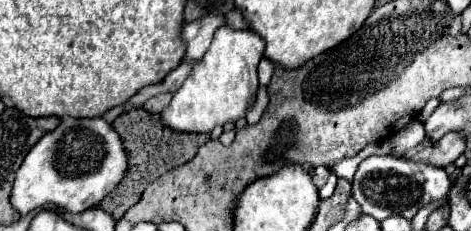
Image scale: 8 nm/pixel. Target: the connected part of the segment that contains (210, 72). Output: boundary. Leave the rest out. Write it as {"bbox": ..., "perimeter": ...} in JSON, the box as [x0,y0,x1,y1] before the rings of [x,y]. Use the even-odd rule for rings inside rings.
{"bbox":[163,26,265,132],"perimeter":[[[221,26],[215,32],[207,54],[195,62],[193,72],[173,94],[171,104],[163,110],[163,122],[173,130],[211,132],[217,124],[237,122],[243,118],[257,94],[257,64],[263,58],[263,50],[265,40],[257,32]]]}

